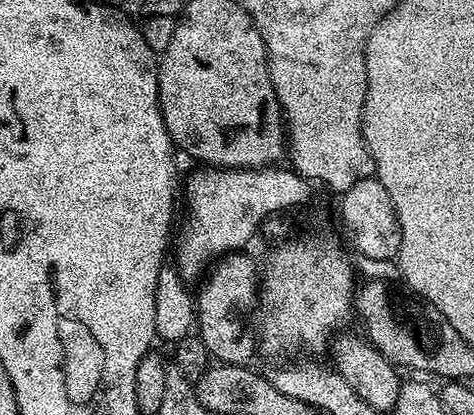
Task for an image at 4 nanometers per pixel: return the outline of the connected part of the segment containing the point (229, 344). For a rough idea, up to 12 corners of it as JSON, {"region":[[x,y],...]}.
{"region":[[243,250],[210,265],[194,297],[197,335],[219,364],[246,365],[256,337],[239,312],[260,265]]}

